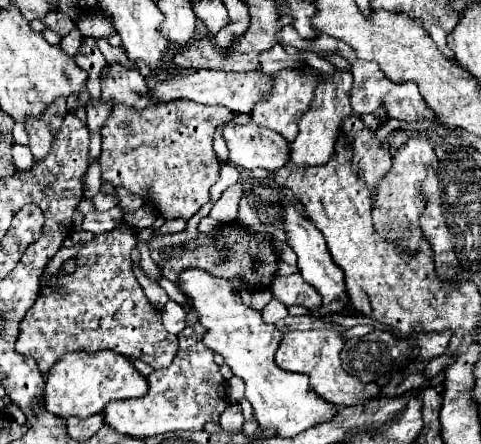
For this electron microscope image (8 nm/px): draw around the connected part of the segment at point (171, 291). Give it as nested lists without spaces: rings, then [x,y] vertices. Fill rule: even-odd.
[[[162,276],[157,280],[157,283],[166,291],[169,299],[179,303],[185,309],[186,314],[189,312],[191,307],[187,304],[186,297],[176,288],[173,282]]]

